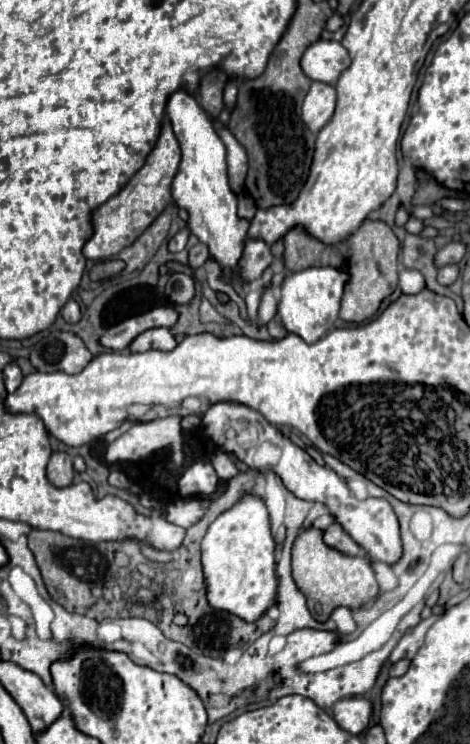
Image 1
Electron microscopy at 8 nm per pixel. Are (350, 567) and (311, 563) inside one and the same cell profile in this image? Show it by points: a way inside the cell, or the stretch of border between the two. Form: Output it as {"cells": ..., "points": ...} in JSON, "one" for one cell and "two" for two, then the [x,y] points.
{"cells":"one","points":[[331,567]]}

